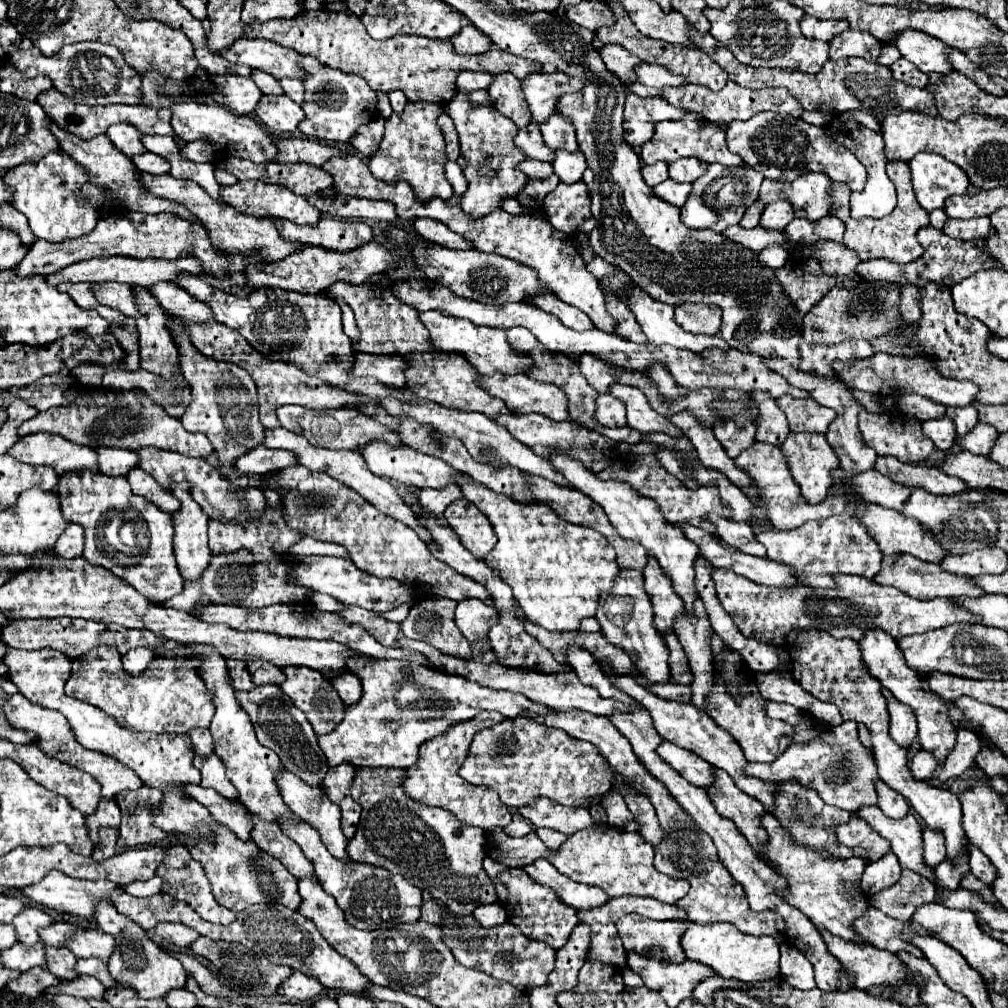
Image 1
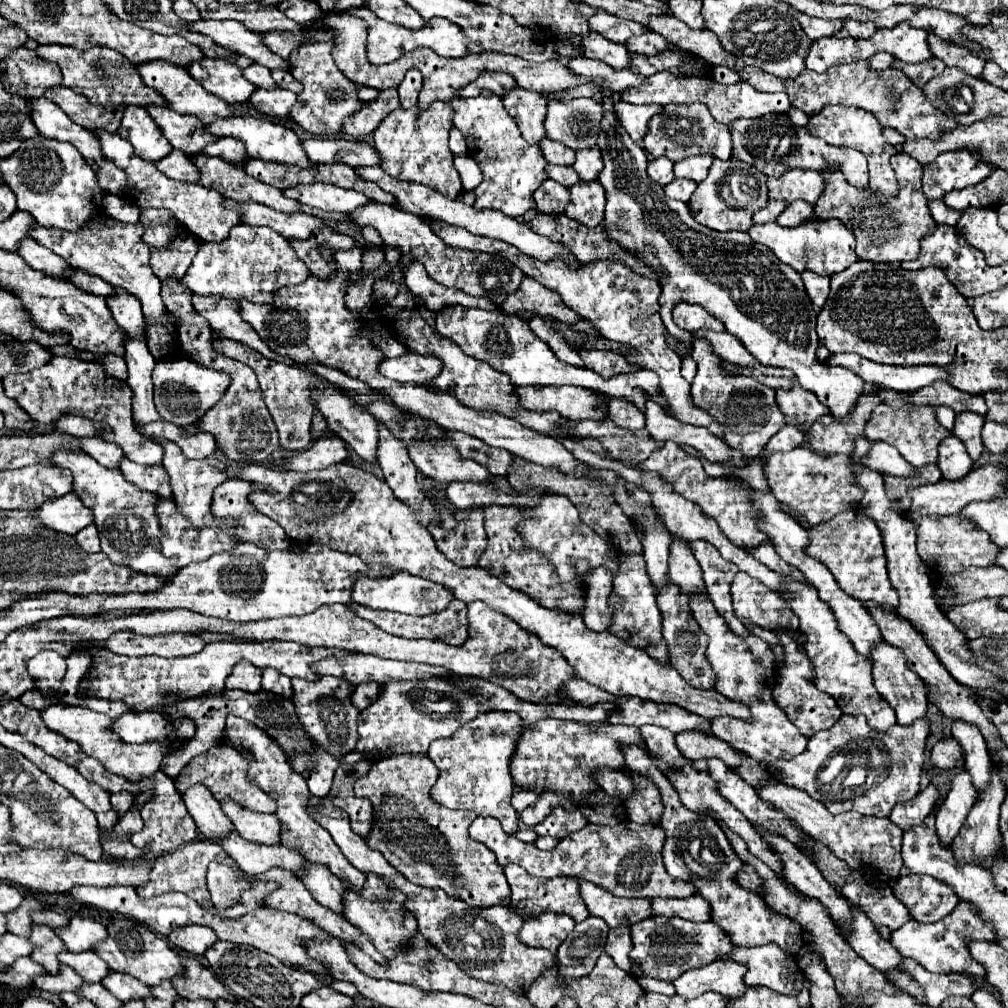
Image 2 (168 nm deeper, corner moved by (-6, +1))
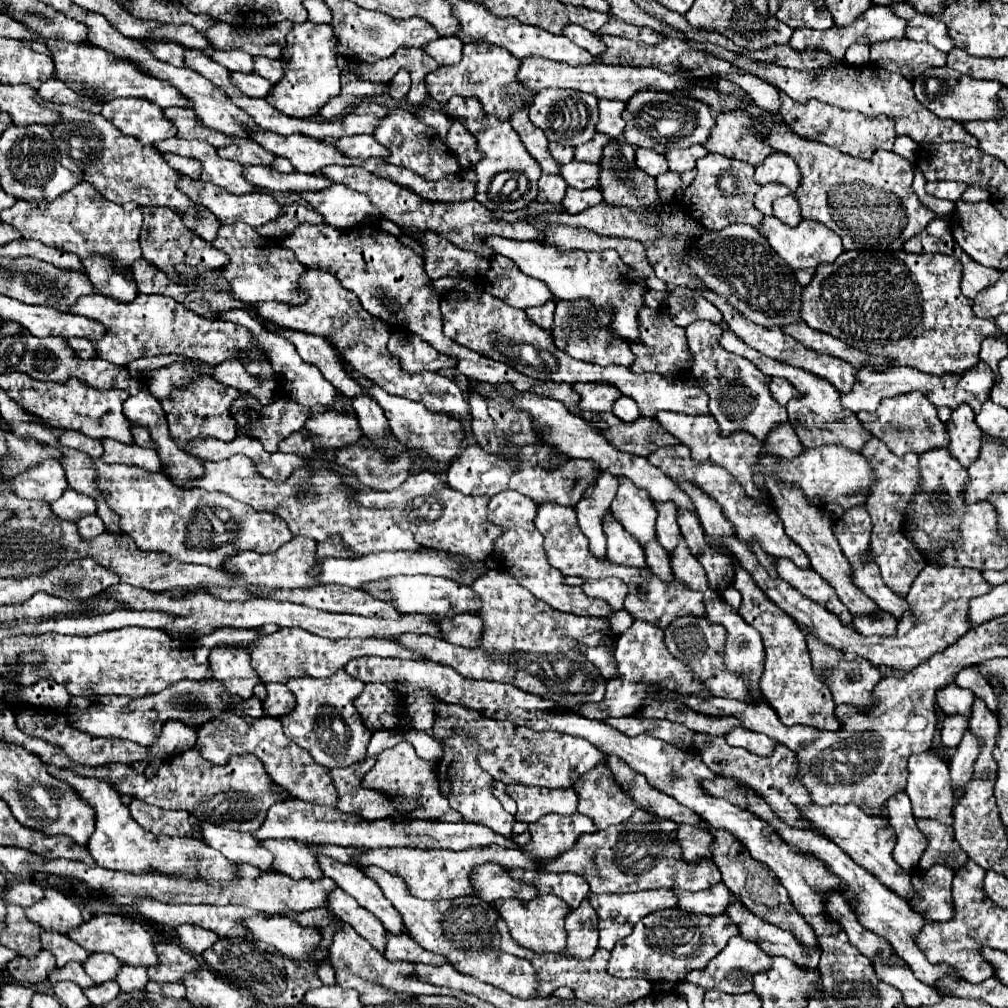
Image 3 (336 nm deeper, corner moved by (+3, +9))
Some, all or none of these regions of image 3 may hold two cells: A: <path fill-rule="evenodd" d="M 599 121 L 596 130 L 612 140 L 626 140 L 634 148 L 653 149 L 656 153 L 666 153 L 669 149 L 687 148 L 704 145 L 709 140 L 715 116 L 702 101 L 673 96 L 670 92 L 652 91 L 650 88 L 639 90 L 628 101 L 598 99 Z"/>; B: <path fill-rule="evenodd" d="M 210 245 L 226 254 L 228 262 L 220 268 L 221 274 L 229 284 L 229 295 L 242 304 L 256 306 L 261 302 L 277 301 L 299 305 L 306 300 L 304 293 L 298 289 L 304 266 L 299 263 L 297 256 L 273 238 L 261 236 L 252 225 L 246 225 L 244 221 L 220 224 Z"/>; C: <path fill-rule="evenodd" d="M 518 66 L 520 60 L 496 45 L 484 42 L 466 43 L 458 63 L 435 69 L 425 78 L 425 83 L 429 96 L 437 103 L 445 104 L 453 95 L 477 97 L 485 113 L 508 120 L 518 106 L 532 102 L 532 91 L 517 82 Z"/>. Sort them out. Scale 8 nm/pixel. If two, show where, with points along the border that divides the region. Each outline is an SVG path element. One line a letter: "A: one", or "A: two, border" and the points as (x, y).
A: two, border (626, 102), (621, 113), (625, 124), (622, 133), (623, 138)
B: one
C: one

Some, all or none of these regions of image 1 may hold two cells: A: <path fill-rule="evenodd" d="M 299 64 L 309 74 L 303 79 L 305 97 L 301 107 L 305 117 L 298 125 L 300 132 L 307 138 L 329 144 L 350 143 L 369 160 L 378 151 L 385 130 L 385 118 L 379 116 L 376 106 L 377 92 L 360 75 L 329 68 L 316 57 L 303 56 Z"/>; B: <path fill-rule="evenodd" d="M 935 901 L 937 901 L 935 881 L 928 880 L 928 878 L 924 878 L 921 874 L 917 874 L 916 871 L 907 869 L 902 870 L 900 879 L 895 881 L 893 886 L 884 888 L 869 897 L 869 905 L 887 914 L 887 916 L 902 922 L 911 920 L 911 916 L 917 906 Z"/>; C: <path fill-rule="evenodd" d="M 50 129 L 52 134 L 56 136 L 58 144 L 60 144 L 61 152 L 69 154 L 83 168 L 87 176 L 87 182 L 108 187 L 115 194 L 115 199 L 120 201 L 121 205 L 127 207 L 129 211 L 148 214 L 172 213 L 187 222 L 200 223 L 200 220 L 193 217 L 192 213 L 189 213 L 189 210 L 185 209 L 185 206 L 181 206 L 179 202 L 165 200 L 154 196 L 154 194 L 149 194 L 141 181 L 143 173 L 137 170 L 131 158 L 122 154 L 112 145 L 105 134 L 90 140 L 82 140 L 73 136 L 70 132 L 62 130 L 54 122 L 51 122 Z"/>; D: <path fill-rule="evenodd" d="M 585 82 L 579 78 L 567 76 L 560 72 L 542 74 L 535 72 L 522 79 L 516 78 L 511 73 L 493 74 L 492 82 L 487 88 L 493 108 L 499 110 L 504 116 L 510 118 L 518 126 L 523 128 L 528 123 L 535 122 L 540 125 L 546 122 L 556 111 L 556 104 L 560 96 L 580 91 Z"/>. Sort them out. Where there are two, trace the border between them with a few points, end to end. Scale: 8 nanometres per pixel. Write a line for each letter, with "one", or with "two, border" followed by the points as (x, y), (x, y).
A: two, border (379, 117), (373, 118), (363, 125), (352, 136), (350, 142)
B: one
C: one
D: two, border (521, 79), (519, 85), (531, 120)

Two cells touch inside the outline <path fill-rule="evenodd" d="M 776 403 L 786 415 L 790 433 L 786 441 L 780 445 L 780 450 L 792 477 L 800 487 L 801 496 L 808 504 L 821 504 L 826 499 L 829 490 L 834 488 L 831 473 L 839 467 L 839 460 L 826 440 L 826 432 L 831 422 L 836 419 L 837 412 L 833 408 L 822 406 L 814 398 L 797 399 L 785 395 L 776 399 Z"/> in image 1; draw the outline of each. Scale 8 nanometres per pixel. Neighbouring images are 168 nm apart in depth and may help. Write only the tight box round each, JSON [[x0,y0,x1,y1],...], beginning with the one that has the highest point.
[[776,395,837,434],[780,433,839,504]]

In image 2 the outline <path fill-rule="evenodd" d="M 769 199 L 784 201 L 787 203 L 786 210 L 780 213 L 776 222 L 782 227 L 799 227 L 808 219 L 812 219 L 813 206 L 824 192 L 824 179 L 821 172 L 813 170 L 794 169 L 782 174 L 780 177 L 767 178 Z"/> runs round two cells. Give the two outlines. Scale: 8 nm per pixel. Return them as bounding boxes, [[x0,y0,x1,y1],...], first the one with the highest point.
[[767,169,824,206],[776,200,813,227]]

